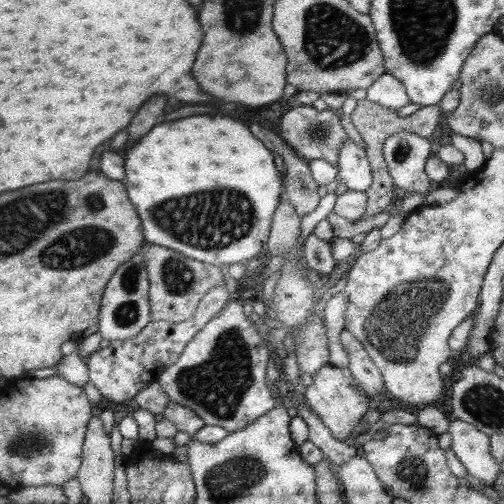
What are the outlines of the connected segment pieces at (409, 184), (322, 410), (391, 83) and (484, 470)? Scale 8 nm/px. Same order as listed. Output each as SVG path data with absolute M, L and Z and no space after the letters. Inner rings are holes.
M406 129L392 134L384 141L383 157L388 167L388 172L393 178L393 186L397 191L404 192L406 190L414 191L422 194L424 198L436 188L436 185L431 182L429 176L426 174L426 161L430 158L432 152L432 144L427 138L422 138L414 131L406 131Z
M322 366L316 374L312 374L313 381L306 387L304 398L313 414L318 417L336 440L348 440L354 427L362 423L366 412L375 405L366 394L359 390L348 367Z
M382 74L366 90L367 97L380 106L399 109L410 103L404 84L390 74Z
M458 419L450 423L448 432L452 436L451 449L466 467L467 474L478 478L484 486L493 487L501 465L490 453L489 436Z

